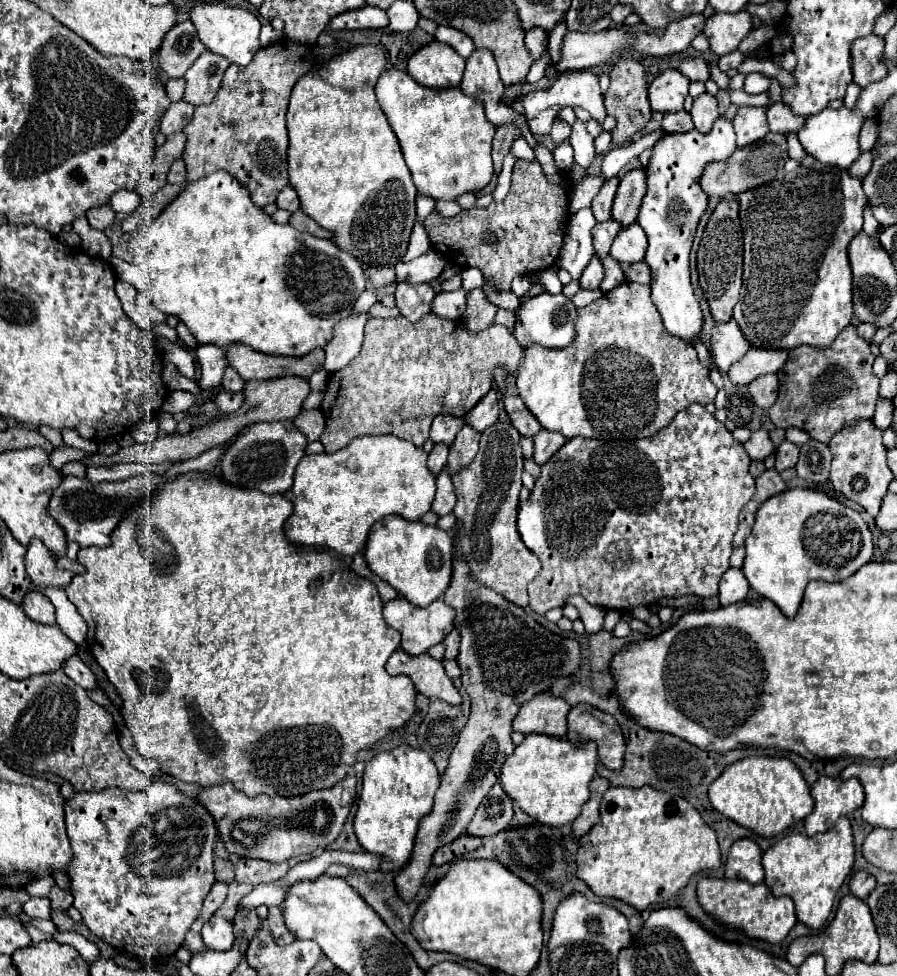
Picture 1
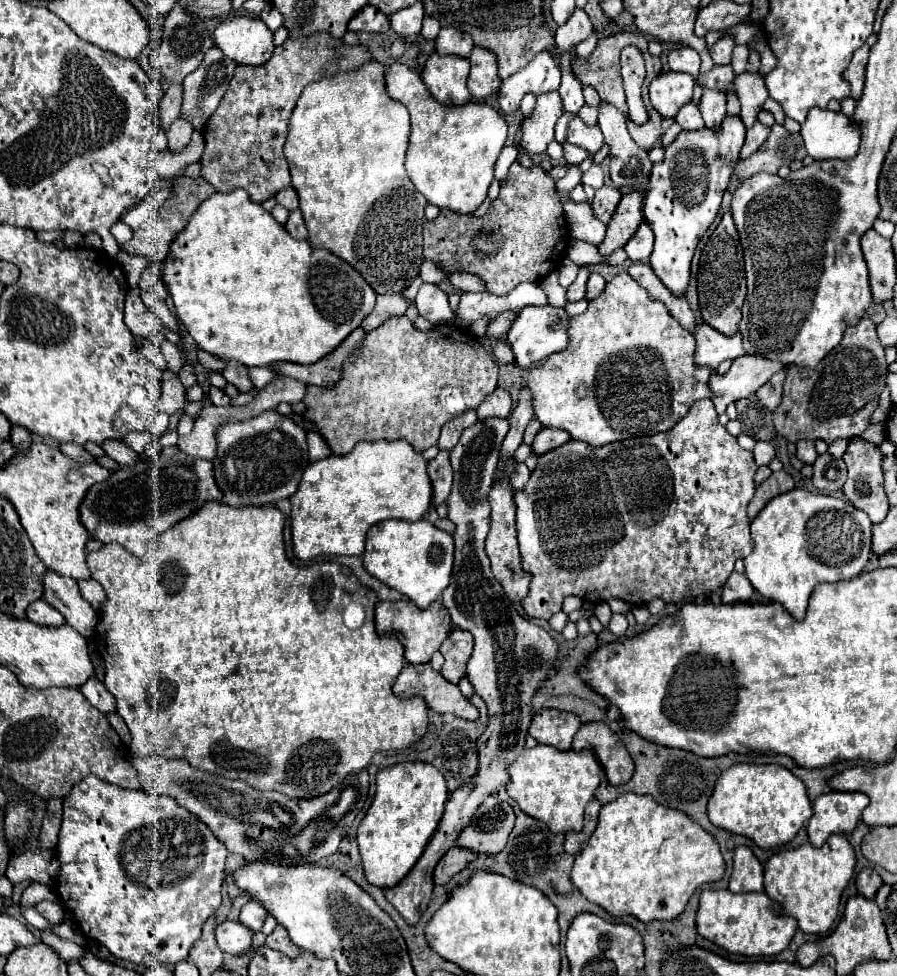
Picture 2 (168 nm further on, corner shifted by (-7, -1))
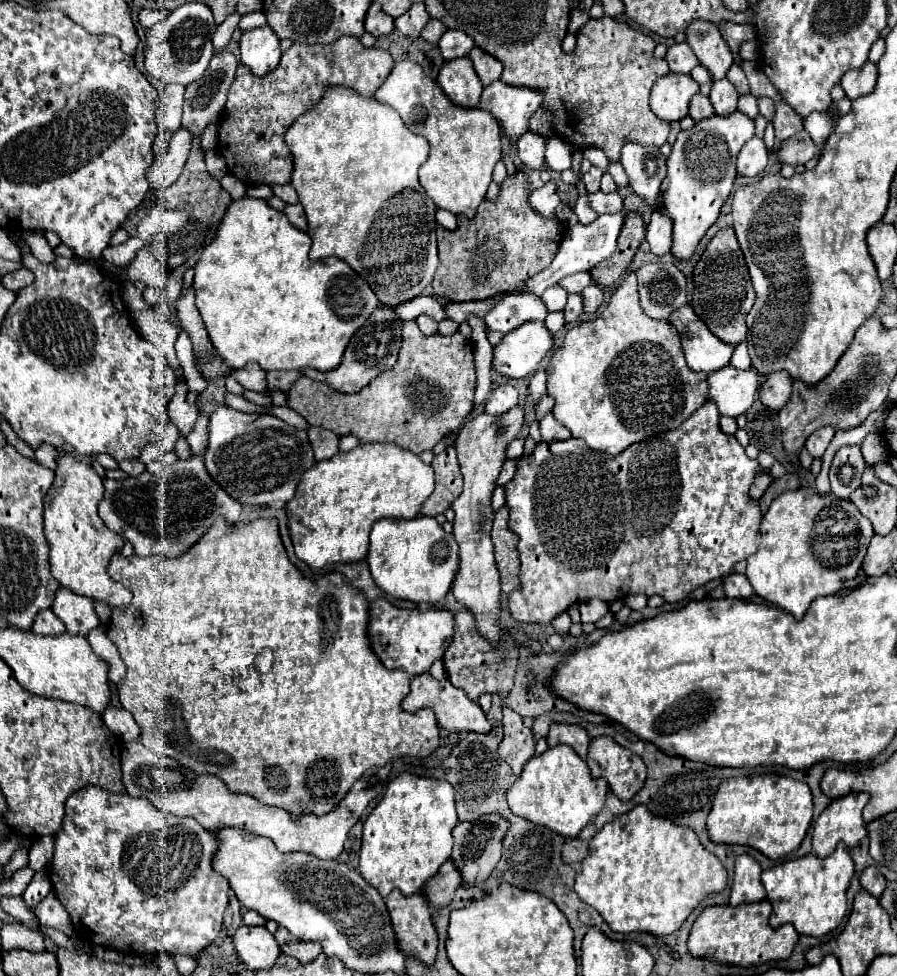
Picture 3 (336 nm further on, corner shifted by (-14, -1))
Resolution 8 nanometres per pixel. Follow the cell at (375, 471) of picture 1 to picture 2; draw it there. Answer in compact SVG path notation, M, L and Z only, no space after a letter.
M377 440L359 442L345 456L327 456L307 466L299 490L291 500L291 532L293 532L293 552L299 560L311 560L315 556L361 556L365 550L367 530L381 520L421 520L431 508L431 480L427 476L427 460L421 458L407 442Z

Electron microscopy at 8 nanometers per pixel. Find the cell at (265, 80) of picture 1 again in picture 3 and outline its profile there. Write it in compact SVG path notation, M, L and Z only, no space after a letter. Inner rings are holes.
M340 36L338 40L334 40L330 44L314 44L314 46L296 42L286 52L282 52L282 60L280 60L278 68L274 68L266 76L254 76L246 66L240 64L236 70L236 80L228 90L228 102L226 102L226 108L224 108L224 112L220 116L220 124L218 124L220 126L218 152L224 156L230 176L238 178L246 186L250 186L250 184L266 184L266 186L288 184L290 176L292 176L292 168L294 168L294 158L284 142L284 134L290 128L290 124L300 114L304 114L312 106L312 102L316 102L320 98L324 88L330 84L352 88L352 90L360 92L362 96L374 96L374 92L384 84L392 66L394 66L394 60L392 60L390 52L380 50L376 46L366 48L366 46L362 46L360 38L356 38L356 36ZM252 134L262 134L256 144L252 144Z

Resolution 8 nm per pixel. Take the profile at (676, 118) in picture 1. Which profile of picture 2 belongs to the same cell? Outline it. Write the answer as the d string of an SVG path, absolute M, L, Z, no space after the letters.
M687 104L679 110L679 114L675 116L675 122L681 124L683 130L699 130L699 126L705 126L701 112L695 104Z

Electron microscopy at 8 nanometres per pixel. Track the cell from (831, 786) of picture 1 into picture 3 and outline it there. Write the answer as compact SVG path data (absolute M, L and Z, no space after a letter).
M854 792L854 794L832 800L812 826L812 850L814 850L814 854L824 858L824 856L834 852L838 842L844 842L848 848L856 846L866 836L866 824L862 820L862 808L866 804L868 804L866 792Z

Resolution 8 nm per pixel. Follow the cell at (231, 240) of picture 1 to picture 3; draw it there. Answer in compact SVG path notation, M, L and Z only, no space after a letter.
M242 196L234 202L230 202L230 206L226 208L226 214L222 216L216 234L212 238L212 242L202 246L202 254L194 266L194 292L196 292L196 308L204 320L204 326L208 330L208 336L214 344L214 350L218 352L218 356L230 366L230 368L242 368L248 362L256 362L260 364L262 370L270 372L270 370L300 370L300 368L316 368L320 372L328 372L332 368L336 368L342 360L342 354L346 350L348 340L352 338L352 334L370 318L370 314L378 308L378 298L372 292L372 288L366 284L366 280L362 276L358 276L346 262L338 260L338 258L322 258L322 260L310 260L308 258L308 250L310 250L310 236L306 232L300 232L298 228L294 228L288 218L282 212L276 212L274 208L268 206L266 200L258 200L258 198L250 198L250 196Z

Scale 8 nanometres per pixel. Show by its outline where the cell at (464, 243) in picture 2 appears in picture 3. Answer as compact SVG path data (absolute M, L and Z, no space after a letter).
M524 170L510 174L502 182L496 202L484 200L476 218L456 216L456 230L436 228L440 266L434 274L434 294L446 296L450 302L484 300L494 294L514 292L548 268L564 238L566 226L552 216L538 214L530 202L530 178Z

